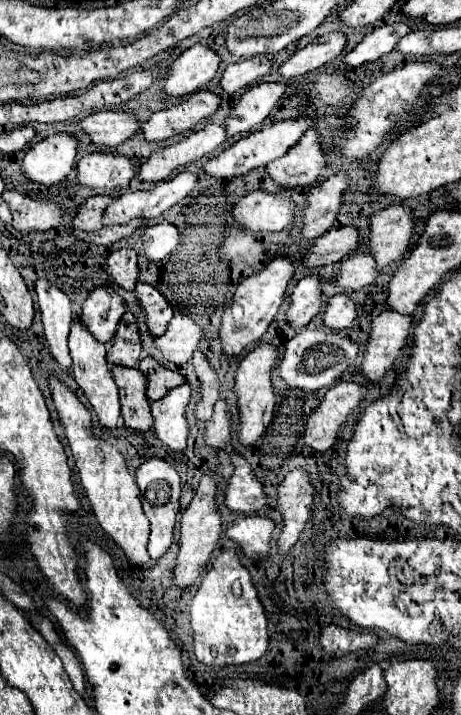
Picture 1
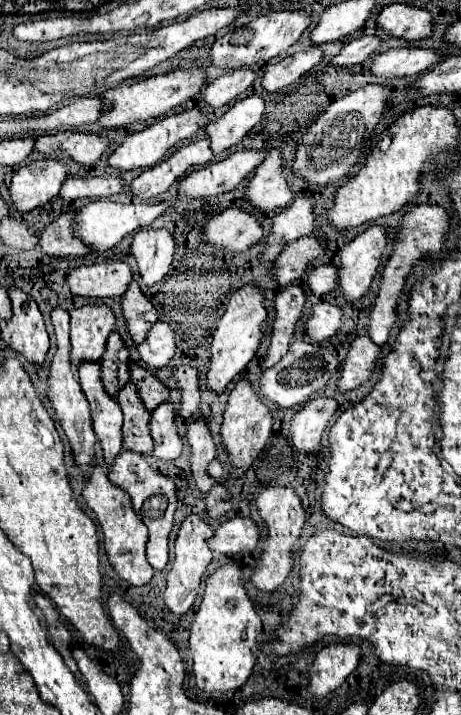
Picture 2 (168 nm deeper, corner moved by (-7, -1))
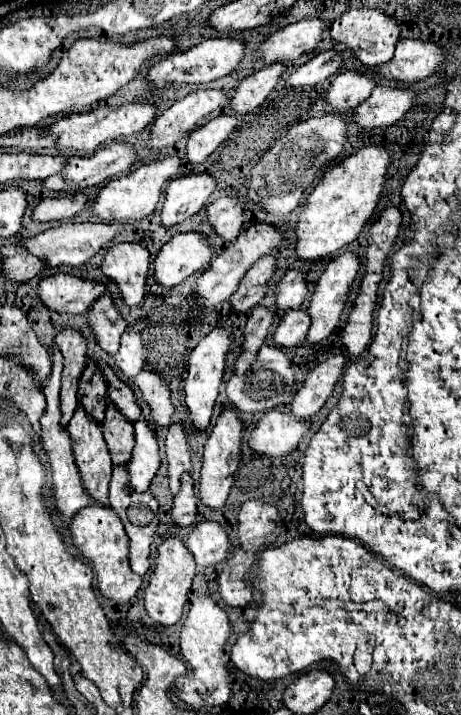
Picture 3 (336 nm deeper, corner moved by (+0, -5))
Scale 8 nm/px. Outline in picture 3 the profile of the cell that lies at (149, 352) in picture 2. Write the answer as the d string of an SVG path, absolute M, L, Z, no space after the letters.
M125 331L121 337L121 347L113 359L125 377L135 377L145 363L145 343L141 335Z

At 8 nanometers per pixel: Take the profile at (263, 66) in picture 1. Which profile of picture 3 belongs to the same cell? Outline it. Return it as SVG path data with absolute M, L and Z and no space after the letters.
M197 89L195 93L189 93L183 99L175 101L155 119L151 127L149 147L163 149L167 145L175 145L179 141L179 135L195 129L213 111L227 107L229 95L231 93L223 89Z

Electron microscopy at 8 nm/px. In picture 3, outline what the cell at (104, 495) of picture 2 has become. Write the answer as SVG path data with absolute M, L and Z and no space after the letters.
M97 503L87 505L79 513L75 513L71 521L71 533L73 543L79 547L81 555L93 563L97 587L105 597L117 603L127 603L137 595L143 581L129 569L129 537L125 533L125 527L121 525L121 519L117 517L117 513L113 513L111 507L103 507Z

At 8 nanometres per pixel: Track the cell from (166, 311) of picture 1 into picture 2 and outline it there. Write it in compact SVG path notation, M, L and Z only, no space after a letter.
M132 281L128 285L128 291L122 297L122 313L126 319L128 333L134 343L144 341L148 329L158 321L158 313L150 299L140 291L138 283Z

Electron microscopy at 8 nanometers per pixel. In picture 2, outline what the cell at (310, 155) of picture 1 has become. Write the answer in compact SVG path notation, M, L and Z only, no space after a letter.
M272 149L268 157L258 165L254 177L244 187L244 197L252 207L264 213L272 213L274 209L284 209L292 203L294 195L284 179L280 149Z

